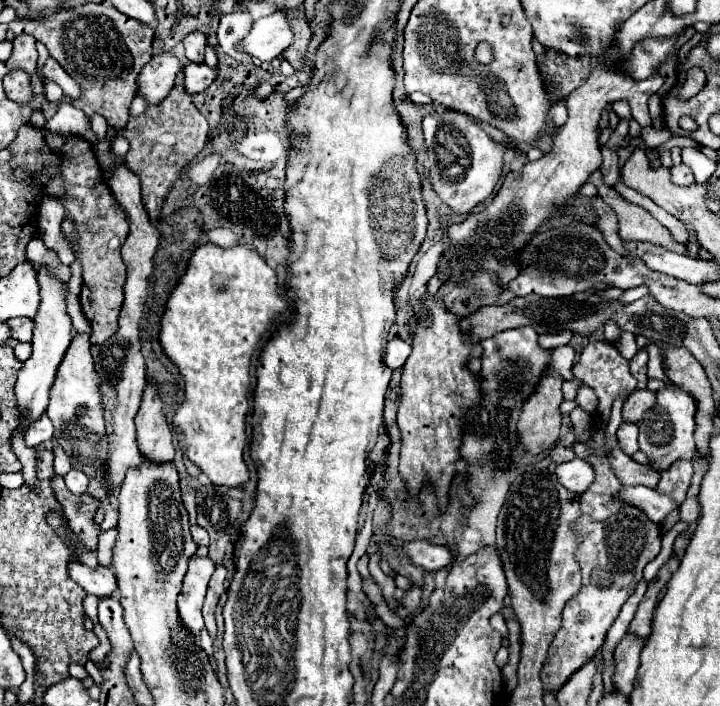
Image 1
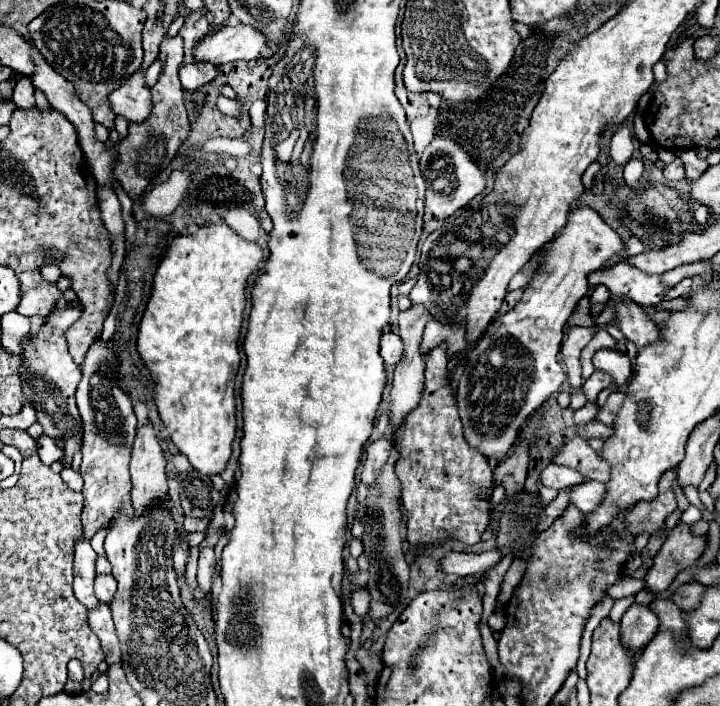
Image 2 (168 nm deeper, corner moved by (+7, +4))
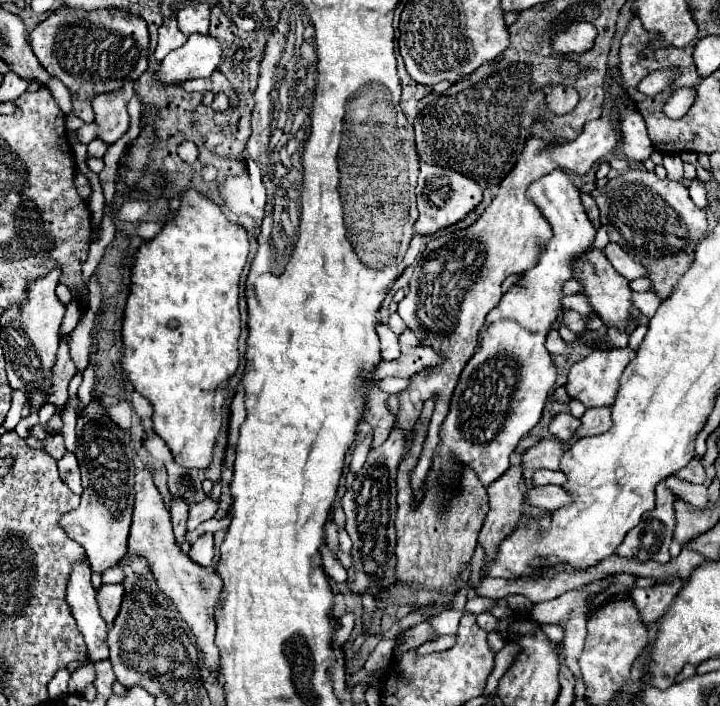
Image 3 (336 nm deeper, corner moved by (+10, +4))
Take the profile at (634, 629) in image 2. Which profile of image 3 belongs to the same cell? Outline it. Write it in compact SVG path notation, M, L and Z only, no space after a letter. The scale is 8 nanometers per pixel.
M674 579L674 583L660 583L646 589L638 589L638 587L632 589L630 595L642 615L642 621L644 623L658 621L664 615L664 611L670 607L682 585L684 585L682 579Z

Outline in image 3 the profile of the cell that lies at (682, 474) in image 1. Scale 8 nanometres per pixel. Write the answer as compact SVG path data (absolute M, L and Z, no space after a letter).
M660 483L656 487L656 509L642 515L638 527L634 527L618 547L618 555L638 559L640 563L670 561L668 547L676 527L672 505L674 495L664 487L664 483Z

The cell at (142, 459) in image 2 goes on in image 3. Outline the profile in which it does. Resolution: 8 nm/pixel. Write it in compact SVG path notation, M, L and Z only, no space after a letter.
M148 469L136 473L134 483L134 517L128 537L128 555L142 555L146 563L150 563L150 569L154 571L158 587L162 587L162 593L168 595L168 599L176 605L182 619L188 623L196 637L196 647L204 655L204 665L212 675L220 673L220 655L218 647L214 645L216 635L216 621L214 621L214 607L220 603L222 593L222 579L212 567L202 567L194 563L178 545L172 533L170 513L152 481L152 473Z

